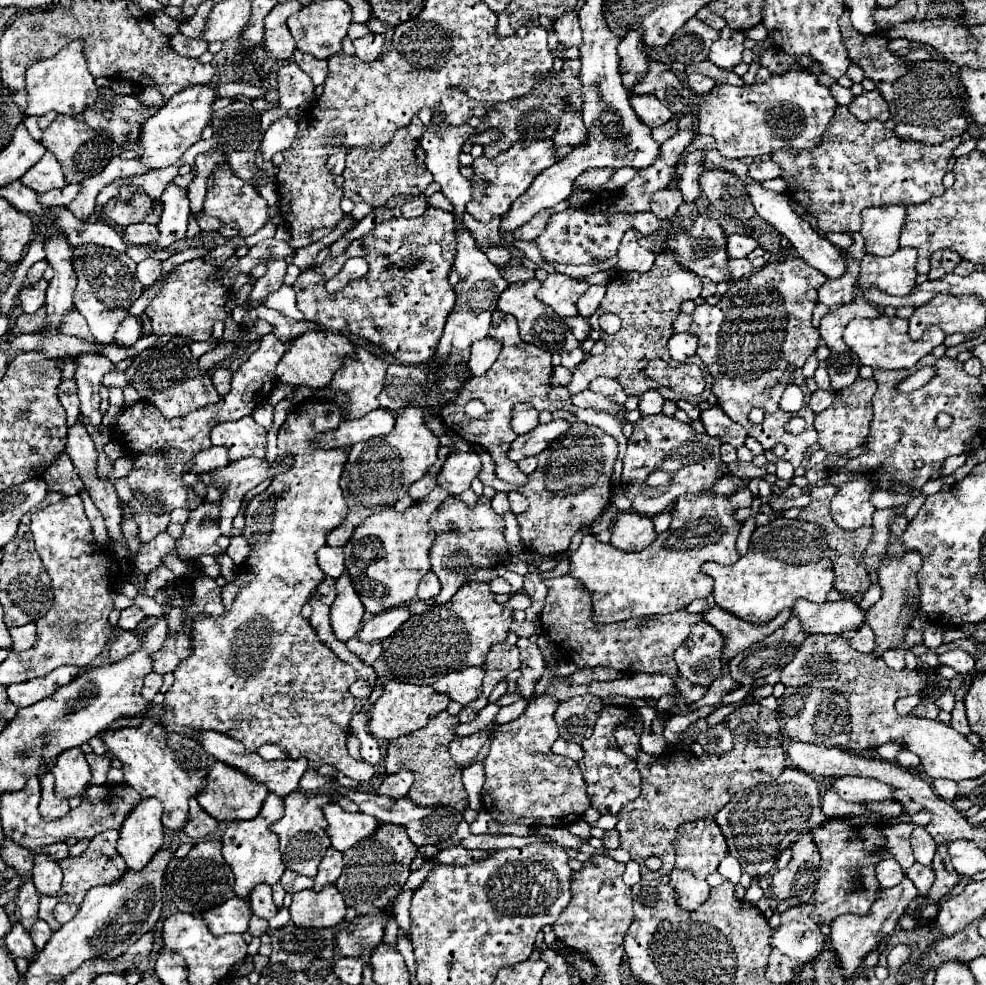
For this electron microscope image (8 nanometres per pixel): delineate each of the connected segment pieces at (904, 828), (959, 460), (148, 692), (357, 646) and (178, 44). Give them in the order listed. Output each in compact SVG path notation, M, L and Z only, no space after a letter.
M907 823L907 825L887 825L881 829L883 837L887 839L887 847L885 851L891 853L891 857L895 861L899 861L901 869L907 869L915 863L913 859L913 849L909 845L909 837L911 837L911 831L913 831L913 823Z
M965 453L955 455L955 457L949 457L949 459L943 463L943 467L941 467L941 475L943 475L943 477L951 475L957 467L961 467L961 465L965 463L965 459L967 459L967 455L965 455Z
M149 673L145 677L145 685L143 685L143 691L141 691L141 695L145 697L145 701L151 701L159 693L159 687L161 687L161 675Z
M357 635L347 641L347 649L351 649L351 653L355 653L361 661L365 661L365 665L373 665L381 655L381 643L363 645L357 641Z
M181 33L171 37L171 43L175 47L175 51L179 51L179 55L185 57L198 58L200 55L207 51L207 43L205 41L193 41Z

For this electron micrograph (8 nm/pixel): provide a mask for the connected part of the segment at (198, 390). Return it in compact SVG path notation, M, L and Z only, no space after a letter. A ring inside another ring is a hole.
M189 345L149 347L139 353L125 371L129 385L139 393L141 401L155 405L165 417L183 417L195 409L217 403L221 397L215 391L209 373L199 371L199 359L191 355Z

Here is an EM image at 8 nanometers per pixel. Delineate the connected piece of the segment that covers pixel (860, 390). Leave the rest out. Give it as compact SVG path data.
M857 377L847 389L835 393L835 401L831 403L831 407L817 413L815 417L815 429L819 433L817 443L821 445L821 449L825 449L827 453L845 453L865 443L869 433L869 423L873 419L871 397L875 391L877 391L877 383L873 377L871 379Z

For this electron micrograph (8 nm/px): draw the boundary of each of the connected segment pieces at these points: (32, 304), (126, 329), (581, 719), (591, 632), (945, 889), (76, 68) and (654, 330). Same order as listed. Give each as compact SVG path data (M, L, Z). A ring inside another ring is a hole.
M39 281L35 287L23 287L19 291L19 299L21 299L21 307L25 313L35 313L37 309L41 309L45 305L45 291L47 291L47 281Z
M129 315L129 317L119 325L119 329L117 329L117 333L115 333L115 343L117 343L119 347L133 347L133 345L139 341L139 337L141 337L141 327L139 327L139 323L137 323L137 317Z
M595 695L573 697L569 701L561 701L555 711L555 723L559 725L561 739L581 743L591 737L593 725L601 713L603 701Z
M571 575L547 579L547 587L549 587L549 593L539 621L545 633L551 637L551 641L555 641L571 657L577 669L613 667L625 675L667 673L673 679L679 677L677 665L673 661L673 653L687 639L691 625L703 619L703 615L699 613L693 615L685 607L685 609L677 609L671 615L637 617L621 623L601 625L591 619L591 613L593 613L591 597L577 579L573 579Z
M941 845L935 853L935 859L931 863L931 867L935 869L935 883L933 887L929 889L927 893L927 899L929 903L939 903L939 899L947 897L949 891L959 883L959 873L955 873L951 861L949 861L949 855L947 855L947 847Z
M71 41L67 43L59 53L55 53L49 59L37 61L27 69L27 95L29 95L29 105L25 109L27 115L41 117L47 111L57 111L65 115L81 115L87 107L91 107L99 95L99 87L95 85L95 77L87 69L87 59L83 53L85 41Z
M675 253L657 255L653 269L647 271L647 273L615 273L611 277L609 285L607 285L607 293L605 293L597 313L593 313L588 318L591 328L601 333L601 339L607 345L605 353L597 355L597 357L589 355L581 365L577 365L573 369L573 379L567 385L567 391L571 395L577 395L577 393L585 391L595 377L607 375L607 377L617 379L627 395L637 395L639 397L649 389L657 389L666 400L679 401L679 399L686 399L695 405L706 401L712 392L713 378L697 355L690 357L690 363L698 365L703 370L706 381L705 391L698 396L685 396L661 387L657 381L644 374L647 363L653 361L655 357L669 359L667 341L673 335L671 325L673 325L675 317L679 315L679 305L687 299L697 299L699 293L701 293L701 279L695 277L695 273L691 273L689 269L681 269L681 265L675 261ZM603 313L615 313L615 315L621 317L623 325L621 325L619 333L615 333L615 335L603 333L599 325L599 317Z

